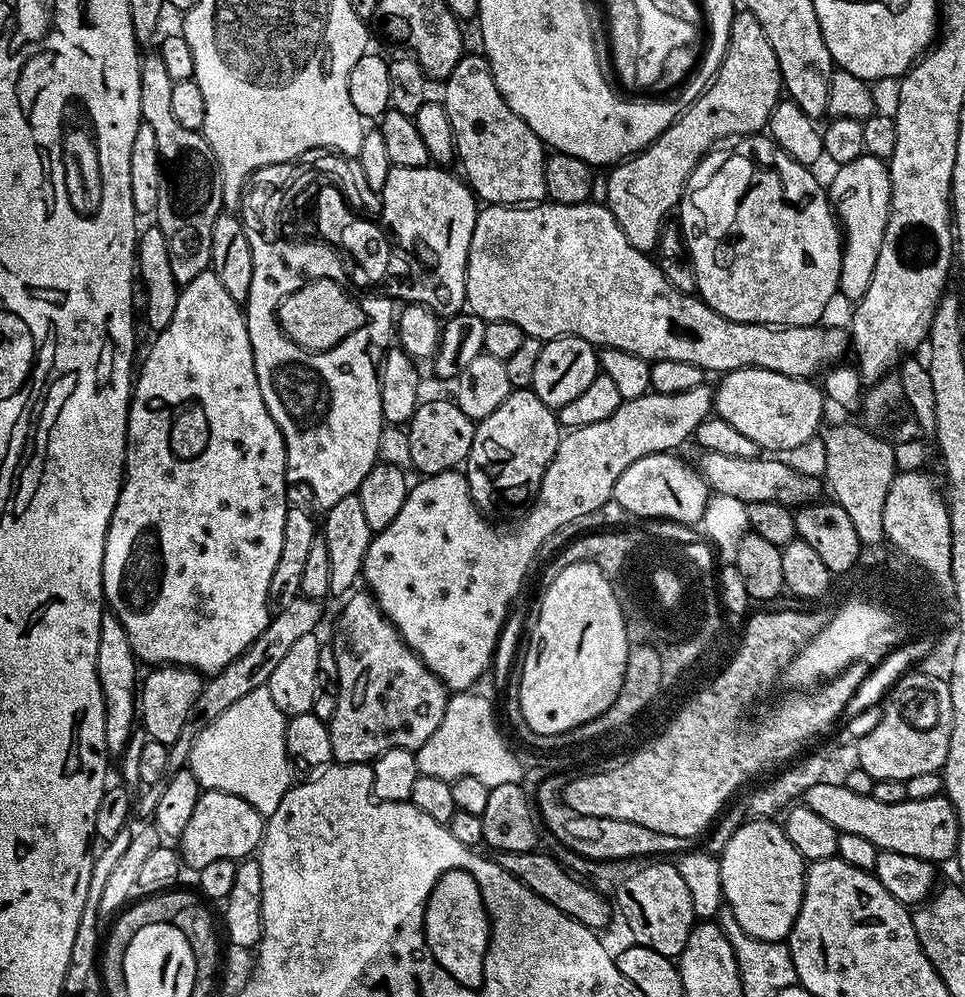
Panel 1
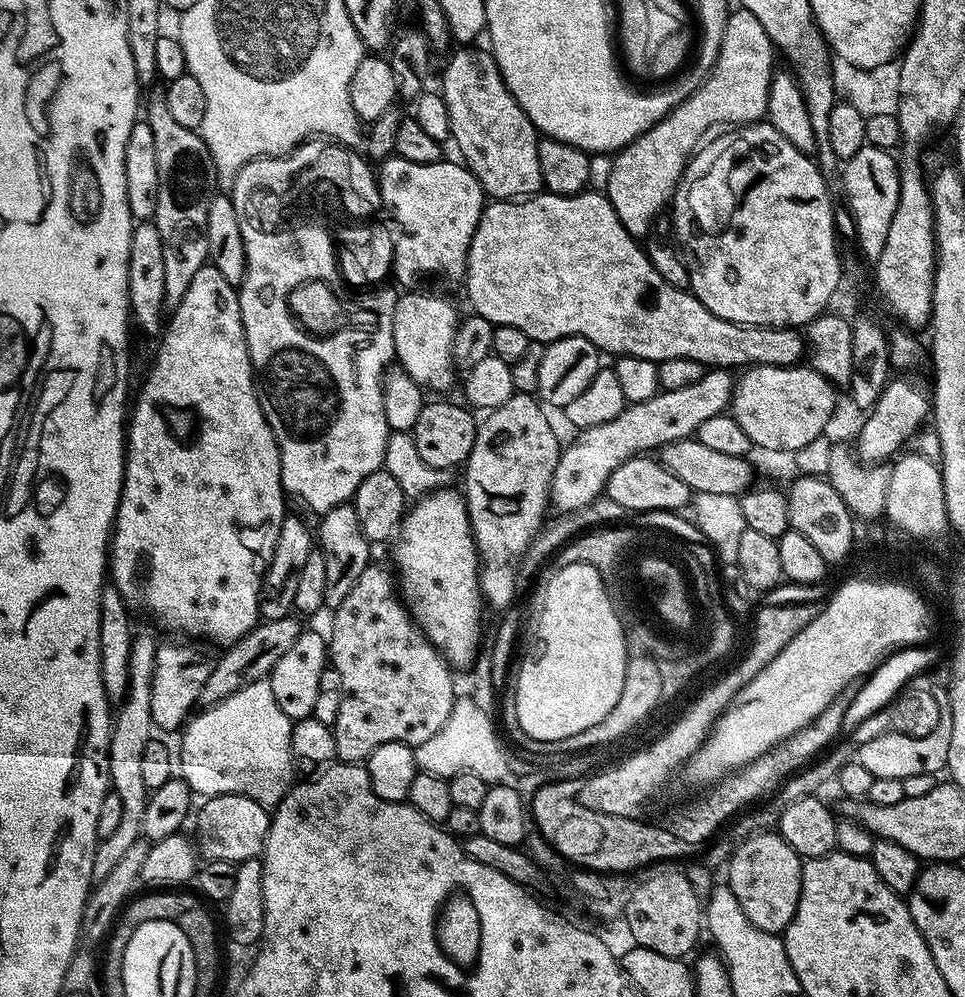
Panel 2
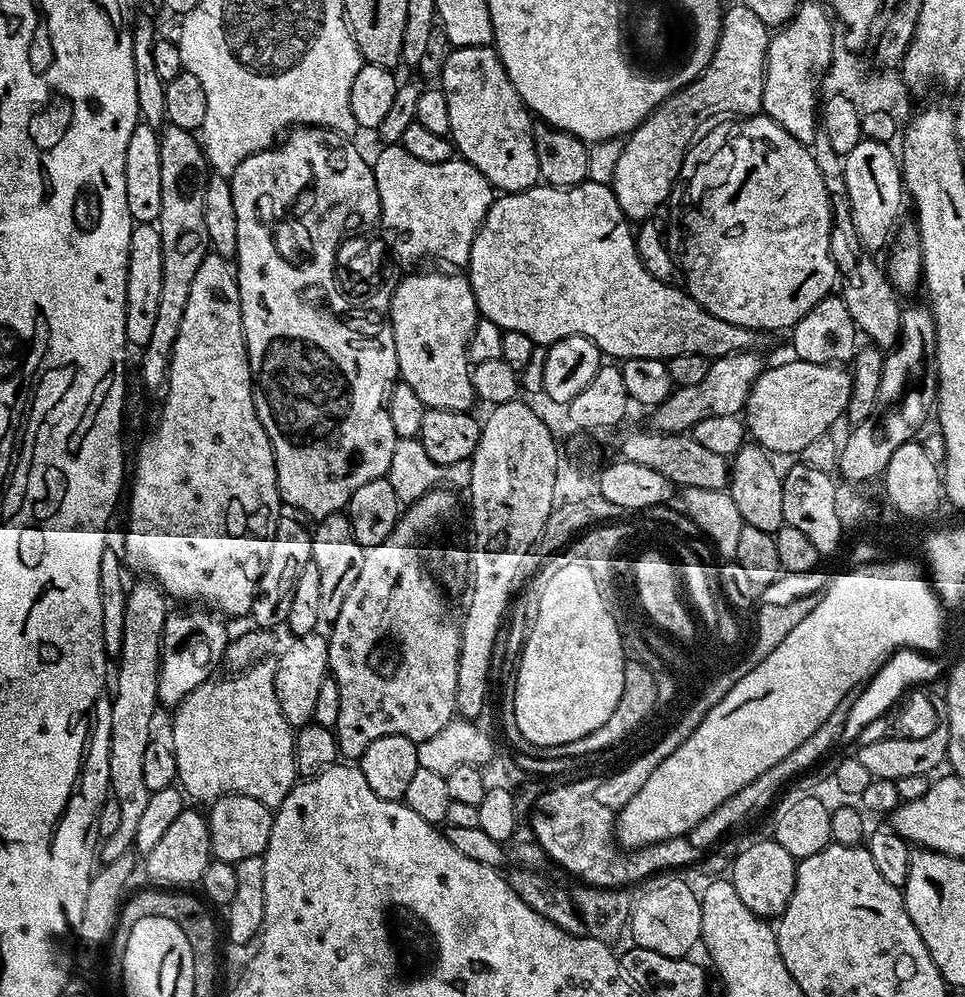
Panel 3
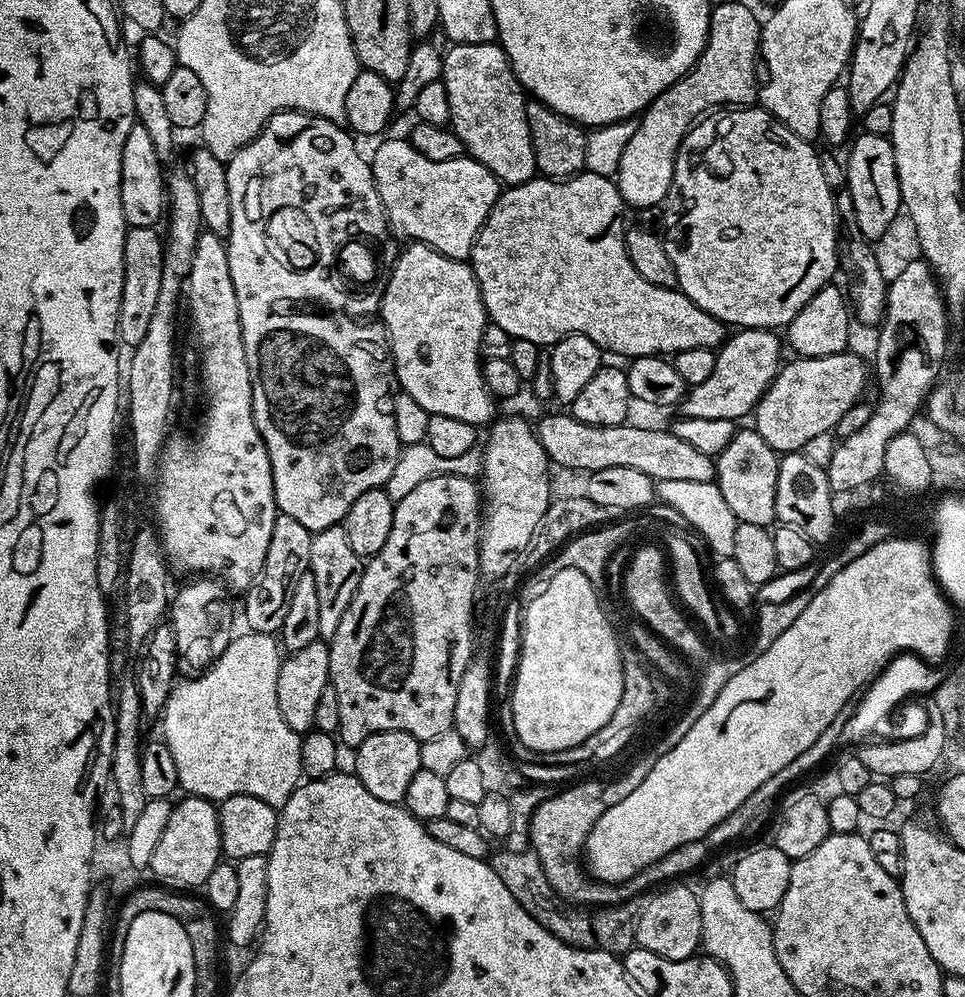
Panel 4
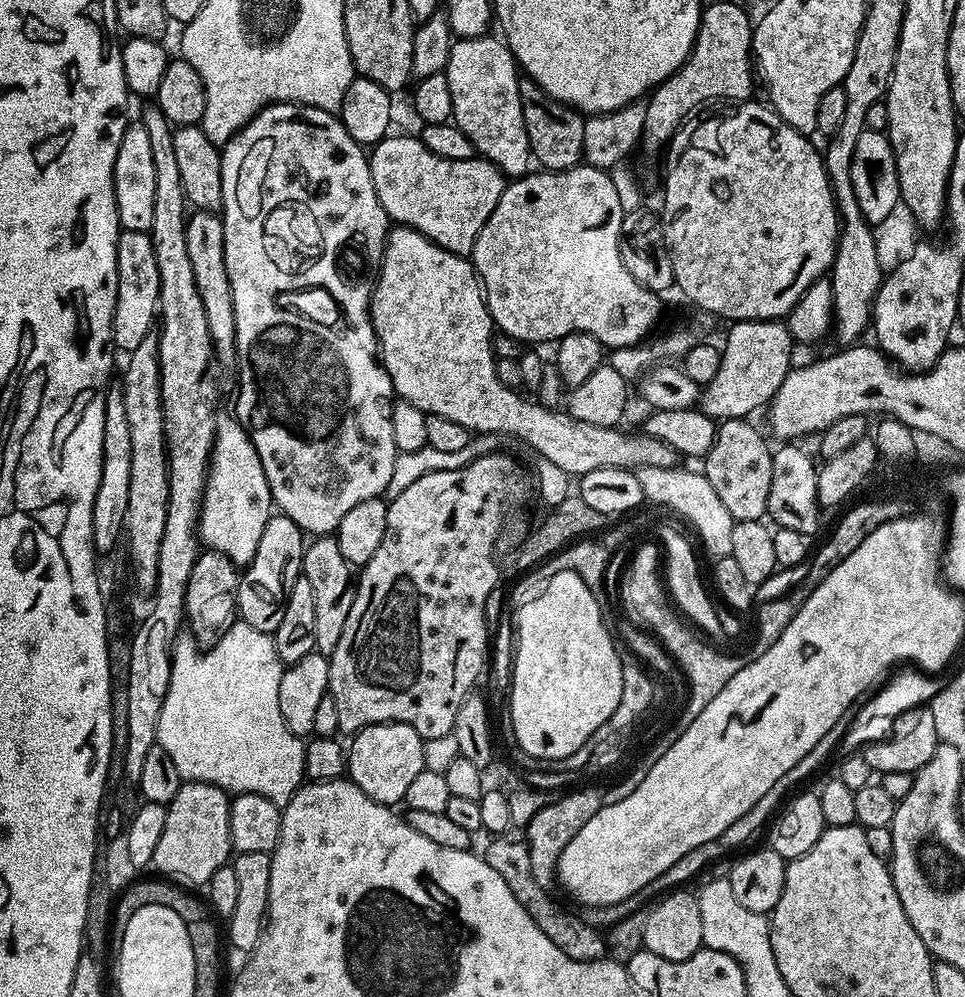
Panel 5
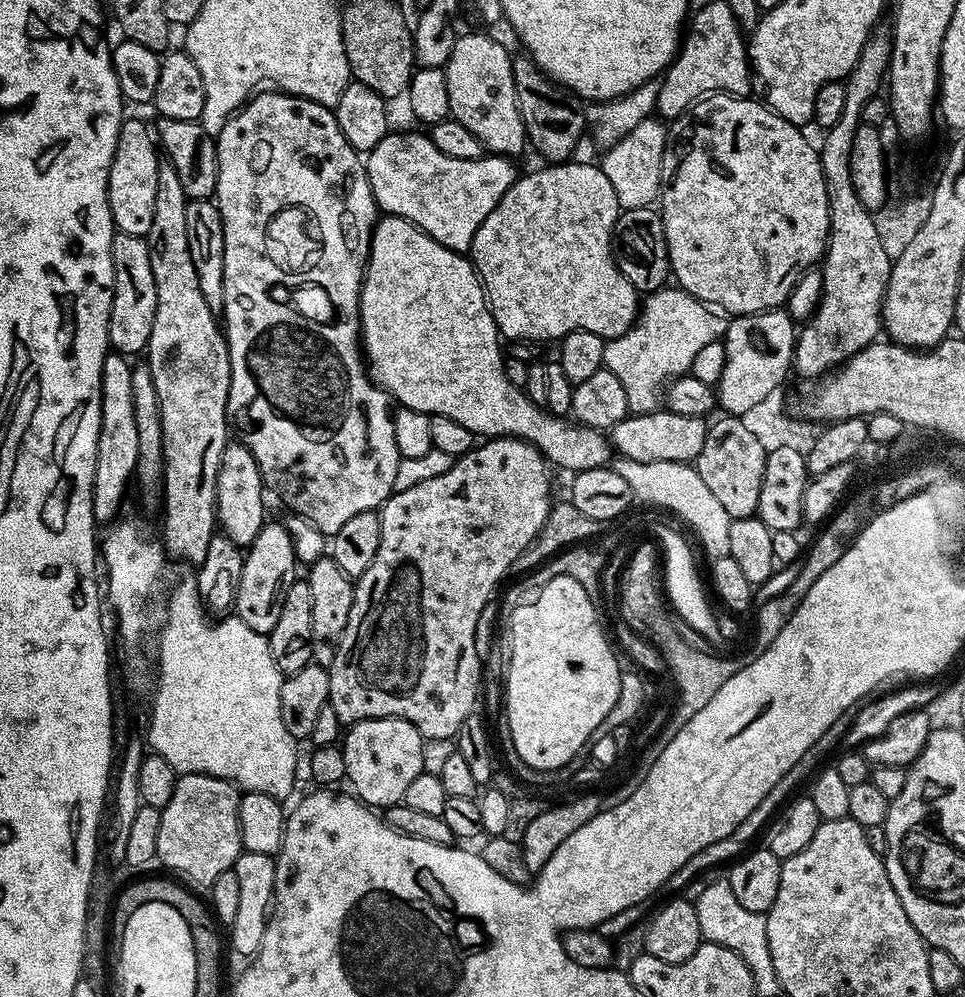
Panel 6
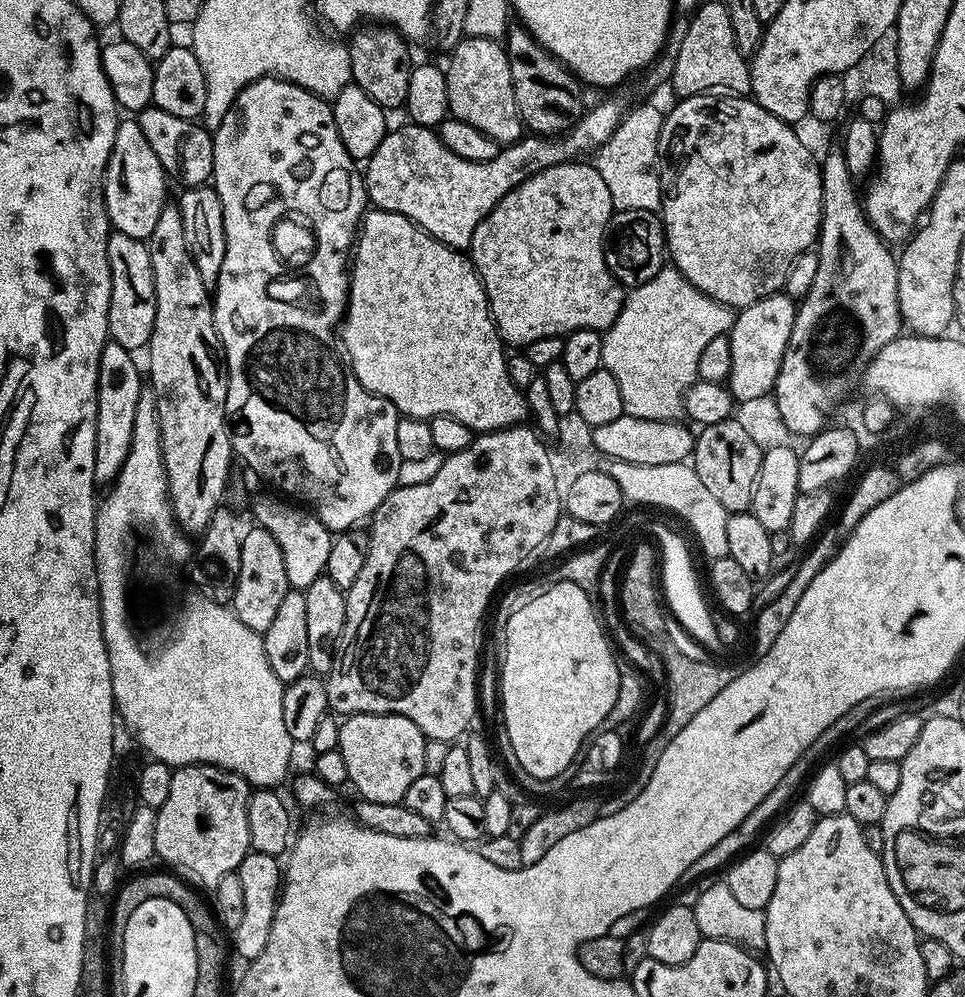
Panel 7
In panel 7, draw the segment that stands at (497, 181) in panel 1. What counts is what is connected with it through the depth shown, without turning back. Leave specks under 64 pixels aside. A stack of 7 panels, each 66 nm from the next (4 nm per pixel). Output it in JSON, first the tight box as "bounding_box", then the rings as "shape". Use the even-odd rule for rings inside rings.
{"bounding_box":[447,36,525,146],"shape":[[[465,36],[447,60],[448,110],[455,119],[470,122],[470,126],[482,130],[482,134],[494,138],[501,146],[515,144],[525,135],[524,122],[514,98],[514,82],[510,82],[510,62],[501,41]]]}

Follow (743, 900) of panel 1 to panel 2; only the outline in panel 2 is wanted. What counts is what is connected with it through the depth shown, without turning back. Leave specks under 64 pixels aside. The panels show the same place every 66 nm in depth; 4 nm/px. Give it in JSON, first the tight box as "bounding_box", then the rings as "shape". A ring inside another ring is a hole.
{"bounding_box":[726,831,801,934],"shape":[[[775,831],[760,832],[749,836],[737,848],[726,868],[726,883],[734,890],[734,898],[738,898],[742,914],[746,914],[758,930],[780,934],[794,918],[800,901],[801,867],[801,856],[779,834]]]}

